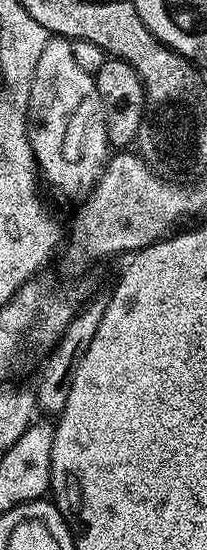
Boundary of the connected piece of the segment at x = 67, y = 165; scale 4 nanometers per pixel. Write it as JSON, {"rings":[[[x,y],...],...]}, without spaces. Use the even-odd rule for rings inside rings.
{"rings":[[[52,38],[40,53],[30,95],[30,119],[34,123],[30,128],[30,145],[45,183],[47,180],[60,191],[81,197],[98,183],[112,149],[108,142],[104,106],[93,75],[80,68],[72,48],[69,39]]]}

